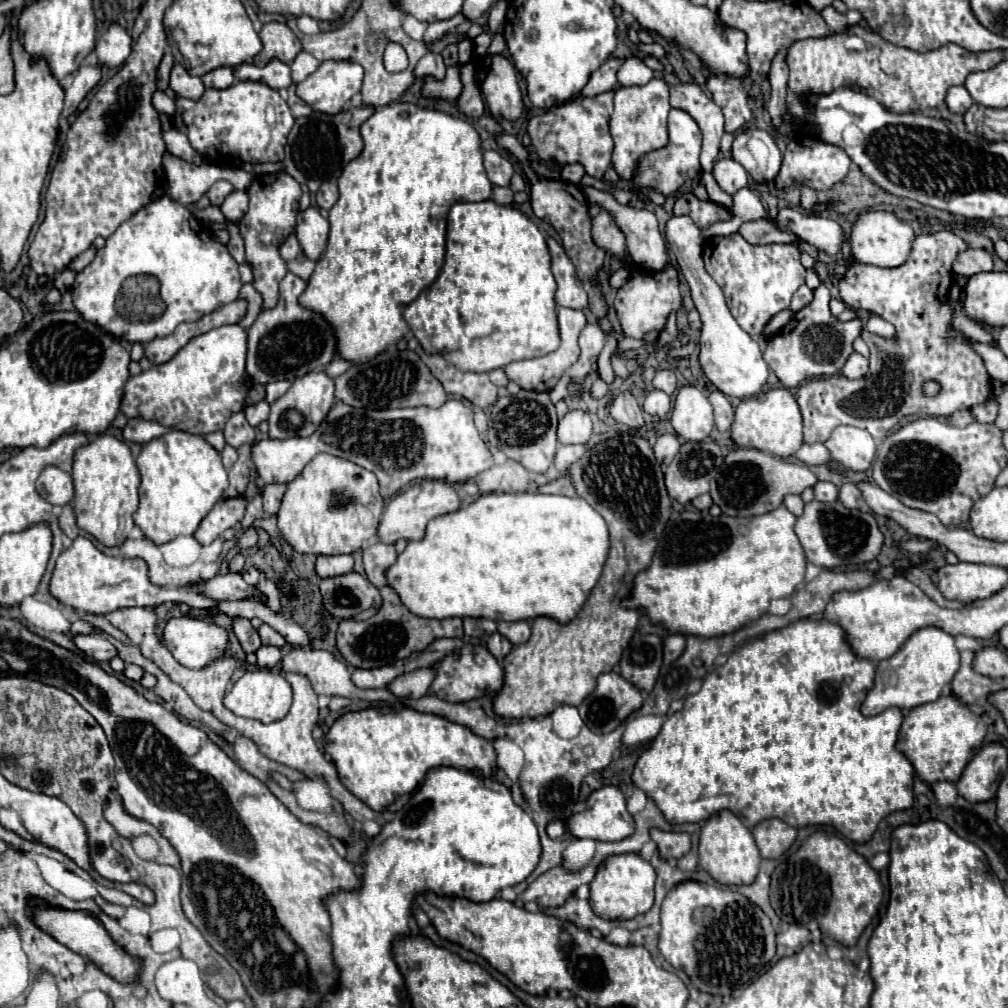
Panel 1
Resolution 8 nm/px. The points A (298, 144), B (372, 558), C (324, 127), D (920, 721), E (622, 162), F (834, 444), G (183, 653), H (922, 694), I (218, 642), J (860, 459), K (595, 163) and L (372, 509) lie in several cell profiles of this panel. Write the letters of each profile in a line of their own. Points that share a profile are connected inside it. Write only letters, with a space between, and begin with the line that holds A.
A C
B
D
E
F J
G I
H
K
L

